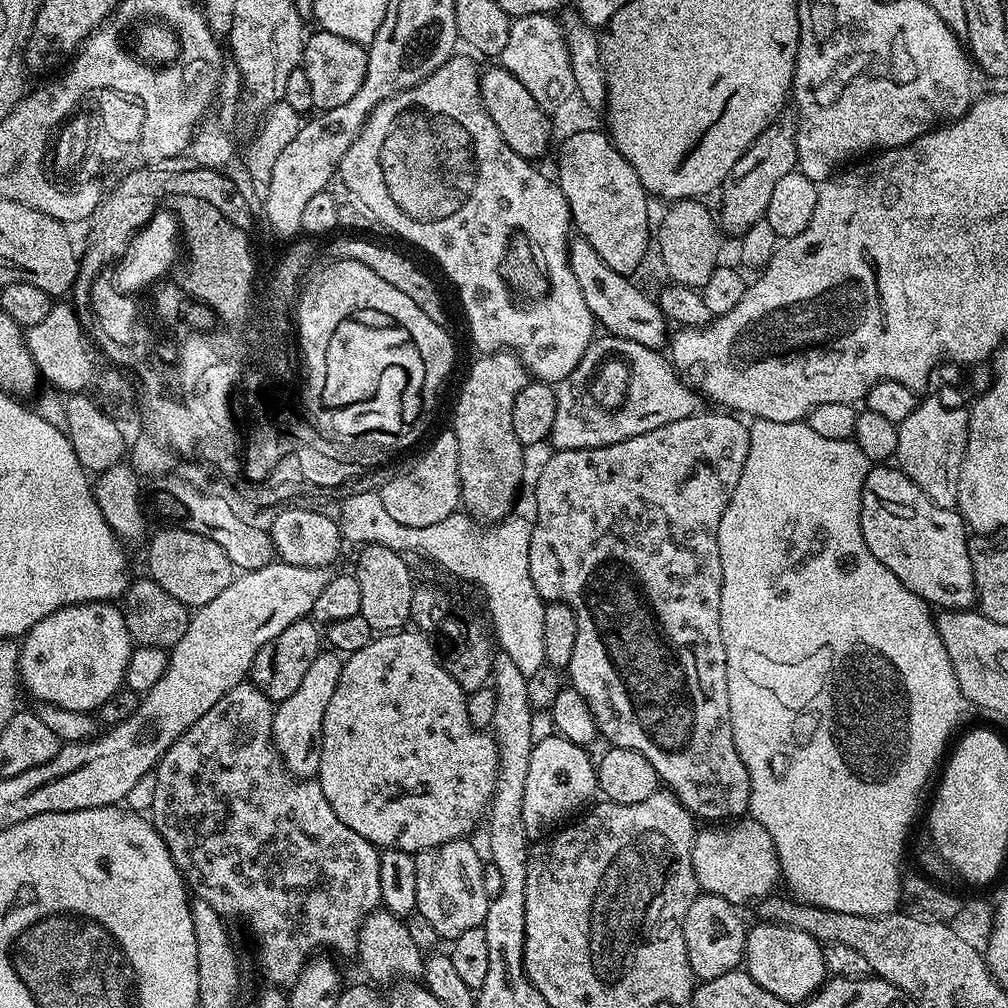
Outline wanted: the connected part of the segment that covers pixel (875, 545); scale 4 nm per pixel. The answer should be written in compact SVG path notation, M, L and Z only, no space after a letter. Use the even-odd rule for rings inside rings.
M869 467L868 477L860 495L860 525L862 526L862 538L866 538L866 546L870 546L870 554L874 554L874 558L878 558L878 562L882 562L882 566L886 566L886 570L890 570L890 574L894 574L894 578L898 578L898 582L902 582L902 586L906 586L911 592L921 596L925 604L929 606L935 606L937 604L937 609L940 610L957 610L971 609L977 603L975 578L972 573L970 554L968 553L970 532L964 523L964 517L960 515L959 511L951 508L943 508L934 502L930 502L930 498L926 498L926 494L922 494L922 490L918 490L916 483L909 476L904 475L899 467Z

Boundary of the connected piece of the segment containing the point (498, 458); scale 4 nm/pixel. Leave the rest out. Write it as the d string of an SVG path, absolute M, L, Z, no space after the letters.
M510 351L489 352L475 357L472 369L460 388L460 397L456 400L456 413L452 416L450 430L458 440L458 478L460 479L460 499L467 515L477 522L499 522L513 511L516 491L520 488L520 479L524 476L525 445L518 442L514 434L514 398L522 390L530 377L524 370L524 364Z

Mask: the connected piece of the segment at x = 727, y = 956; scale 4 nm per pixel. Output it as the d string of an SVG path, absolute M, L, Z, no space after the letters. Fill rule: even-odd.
M709 894L697 895L696 900L690 902L690 910L686 910L684 919L684 937L686 954L697 981L703 982L727 972L735 972L744 964L744 943L748 941L748 933L746 923L736 912L739 912L737 905L726 898Z

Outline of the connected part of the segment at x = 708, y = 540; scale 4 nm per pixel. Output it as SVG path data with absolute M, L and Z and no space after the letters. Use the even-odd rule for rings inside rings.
M701 410L694 416L687 416L678 422L670 422L666 426L658 426L658 430L650 430L646 434L638 434L634 438L626 438L622 442L611 444L605 448L562 448L553 451L551 453L553 456L541 466L540 477L536 480L536 516L534 515L532 538L530 540L530 576L534 578L534 586L544 601L559 601L559 603L568 604L570 610L574 610L574 616L578 618L578 638L574 642L574 654L570 657L566 676L570 681L571 687L576 688L578 694L582 694L582 698L586 698L586 706L590 706L590 714L594 714L599 735L603 739L605 736L609 740L607 743L611 747L638 750L638 754L642 754L650 761L661 781L671 791L676 793L676 797L688 807L688 811L692 813L693 817L699 818L701 821L703 821L702 819L708 820L704 822L728 822L733 818L743 817L748 812L752 787L750 786L750 774L736 749L734 734L730 724L730 694L728 693L728 683L726 682L726 646L722 646L722 626L720 625L722 558L718 550L718 526L722 522L722 514L734 494L734 486L738 486L738 478L742 478L742 466L746 466L746 454L750 450L750 438L748 437L748 424L739 415L729 414L724 410L715 411L707 412L707 410Z

